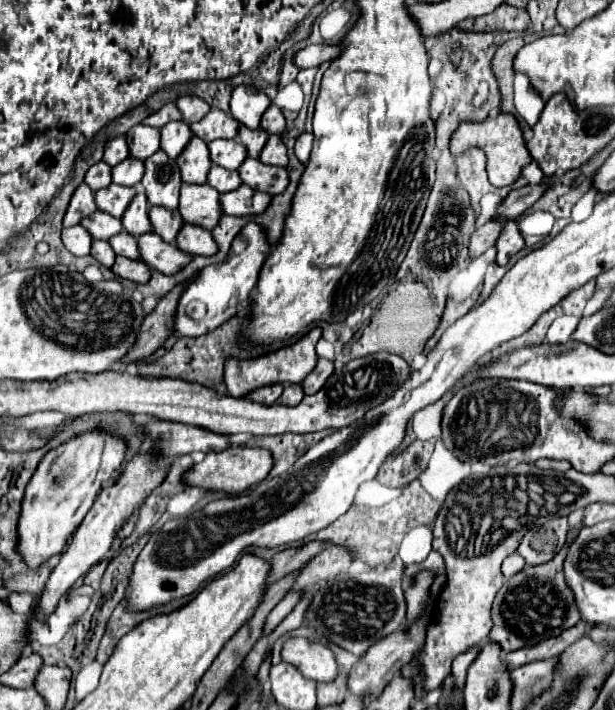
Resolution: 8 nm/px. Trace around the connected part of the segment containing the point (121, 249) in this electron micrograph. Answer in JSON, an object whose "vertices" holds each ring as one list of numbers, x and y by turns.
{"vertices":[[121,231,115,237,111,237,109,243,111,243,111,247,117,255,123,255,123,257,129,257,129,259,141,259,139,249,137,249,137,241,135,241,133,235]]}

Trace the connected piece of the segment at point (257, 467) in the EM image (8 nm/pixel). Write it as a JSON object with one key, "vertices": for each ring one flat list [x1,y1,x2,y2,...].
{"vertices":[[229,447,225,451,211,451,205,455,201,463,195,463,187,473,183,473,183,485,201,487,205,491,223,491,225,495,241,495,249,491,253,485,259,485,271,471,273,459,267,449,251,449,251,447]]}

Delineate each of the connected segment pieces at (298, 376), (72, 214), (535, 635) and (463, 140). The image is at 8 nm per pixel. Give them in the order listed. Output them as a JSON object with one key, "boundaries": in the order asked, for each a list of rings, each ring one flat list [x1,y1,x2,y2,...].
{"boundaries":[[[315,327,307,335,303,335,299,341,285,345,277,351,269,351,259,357,249,357,249,359,237,359,237,357,227,357,225,361,225,385,227,393,233,397,245,397,249,391,269,385,269,383,301,383,307,373,313,371,317,363,317,353,315,353,315,343,321,337,321,329]],[[81,183,75,189,75,193,73,193,71,201,69,201,69,207,67,207,65,217,63,217,63,227,77,225,83,217,87,217,93,211,97,211,97,205,93,201,93,191,89,189,89,185]],[[575,529,573,537,567,539,561,553,557,553,551,561,543,565,525,565,519,573,509,577,499,593,495,595,491,617,493,617,493,629,489,633,491,641,497,641,505,653,515,651,519,647,543,641,547,637,553,637,581,621,581,611,575,603,571,587,565,583,563,575,557,571,563,571,563,561,569,551,569,545,575,541,575,535,579,531]],[[499,113,495,119,487,119,483,123,473,123,473,121,461,121,459,127,453,131,451,135,451,141,449,141,449,151,451,155,459,157,463,155,467,149,471,147,479,147,485,151,487,155,487,173,489,173,489,181,491,185,495,187,505,187,505,185,511,185,523,165,531,159,527,147,525,147,525,139,523,139,523,133,515,121,513,115,509,113]]]}

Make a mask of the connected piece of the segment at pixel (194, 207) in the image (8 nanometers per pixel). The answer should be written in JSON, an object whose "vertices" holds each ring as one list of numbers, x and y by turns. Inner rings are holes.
{"vertices":[[181,185,179,213,185,223,213,229,221,217,219,193,211,185]]}

